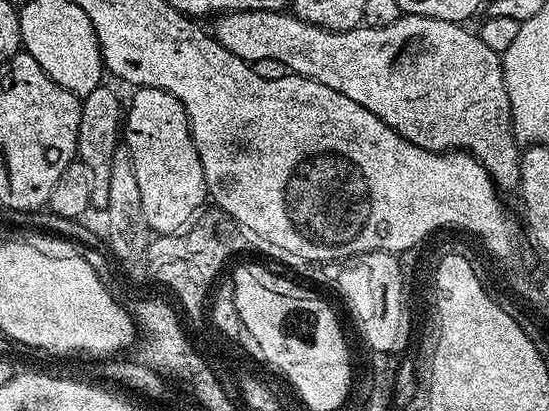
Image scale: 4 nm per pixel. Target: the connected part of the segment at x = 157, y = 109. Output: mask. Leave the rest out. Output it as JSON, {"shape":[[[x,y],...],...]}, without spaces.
{"shape":[[[139,87],[132,94],[133,100],[130,103],[128,100],[127,110],[123,115],[123,141],[130,146],[136,180],[139,181],[143,217],[146,218],[149,230],[154,236],[175,235],[190,226],[207,203],[203,165],[199,161],[197,146],[189,128],[189,118],[181,100],[163,89]]]}

